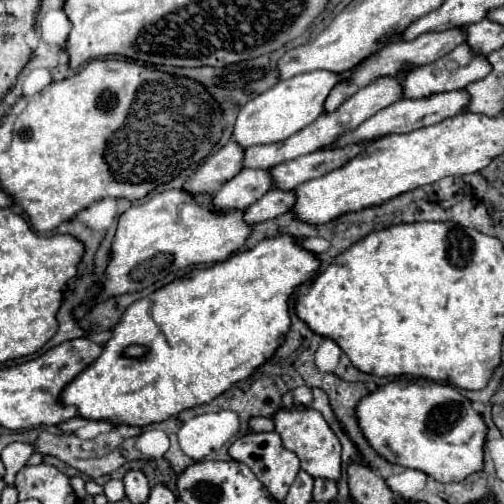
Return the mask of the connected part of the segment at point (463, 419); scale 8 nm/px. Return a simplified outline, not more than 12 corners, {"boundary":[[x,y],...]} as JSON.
{"boundary":[[403,377],[361,397],[389,463],[441,483],[483,467],[487,427],[451,385]]}

